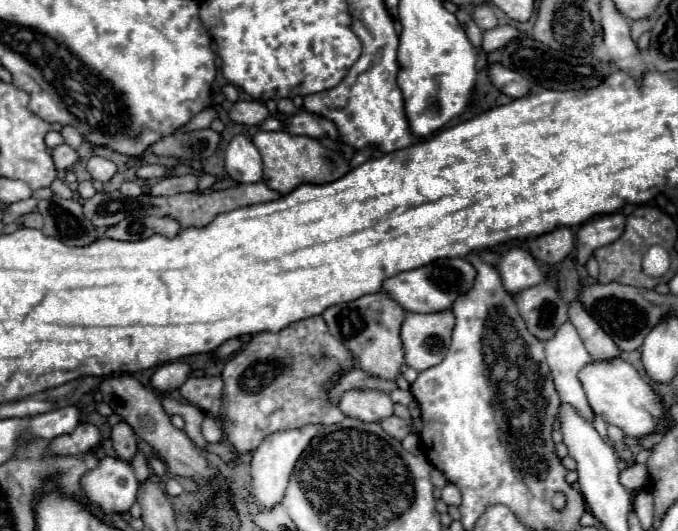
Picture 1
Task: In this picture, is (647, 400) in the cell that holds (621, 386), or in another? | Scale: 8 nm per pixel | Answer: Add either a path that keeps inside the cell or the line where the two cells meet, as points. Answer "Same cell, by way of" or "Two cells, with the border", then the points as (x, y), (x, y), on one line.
Same cell, by way of (634, 391)

